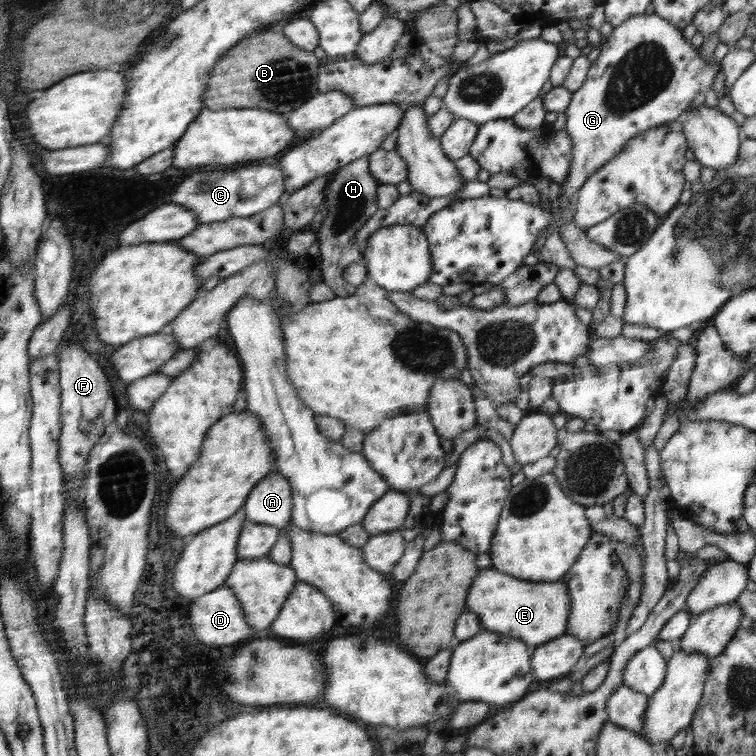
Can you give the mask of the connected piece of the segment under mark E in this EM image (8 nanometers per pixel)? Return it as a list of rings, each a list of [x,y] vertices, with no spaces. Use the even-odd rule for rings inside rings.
[[[494,568],[480,570],[470,586],[466,610],[480,617],[484,630],[498,631],[520,639],[531,646],[540,646],[566,635],[569,625],[570,593],[564,581],[534,582],[519,579]]]

